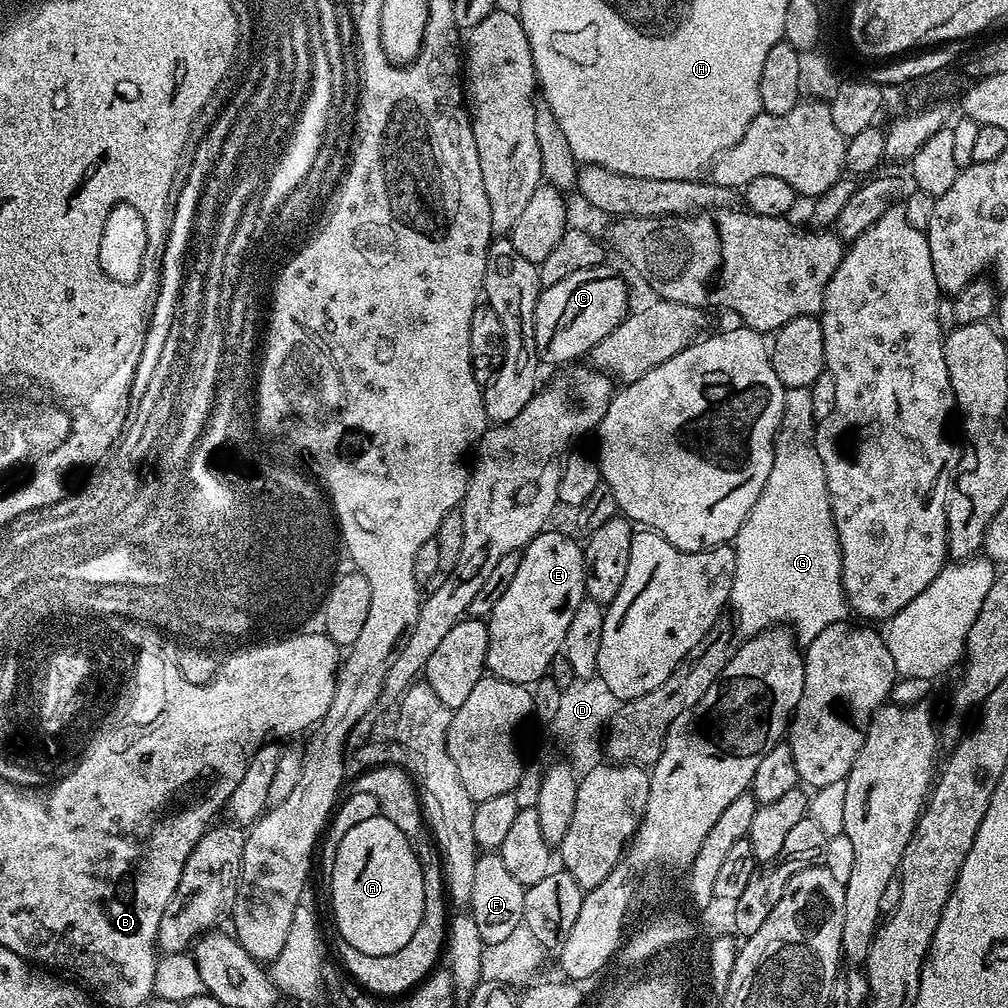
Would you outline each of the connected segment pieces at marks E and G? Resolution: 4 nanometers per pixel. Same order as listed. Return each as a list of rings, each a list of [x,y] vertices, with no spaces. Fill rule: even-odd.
[[[539,532],[520,552],[518,570],[486,618],[486,668],[506,682],[535,685],[549,675],[551,660],[562,652],[574,610],[585,599],[584,549],[560,532]]]
[[[790,388],[784,394],[784,413],[780,419],[783,429],[777,435],[774,450],[774,466],[770,466],[770,478],[758,494],[758,502],[746,514],[746,522],[738,530],[734,547],[736,565],[732,583],[731,611],[736,611],[736,624],[741,637],[747,638],[764,632],[773,626],[790,626],[797,645],[807,646],[826,630],[824,624],[824,496],[828,493],[826,474],[810,439],[809,429],[814,417],[810,406],[810,394],[806,388]]]

